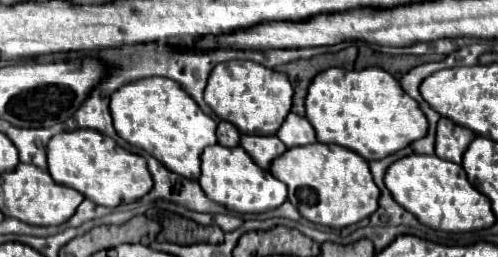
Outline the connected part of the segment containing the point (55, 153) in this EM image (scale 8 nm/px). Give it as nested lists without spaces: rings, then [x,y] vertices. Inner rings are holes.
[[[73,130],[57,134],[49,142],[47,162],[49,174],[55,178],[55,182],[71,186],[79,190],[87,200],[107,208],[131,204],[143,198],[153,186],[145,158],[121,148],[113,138],[103,136],[97,130]]]

